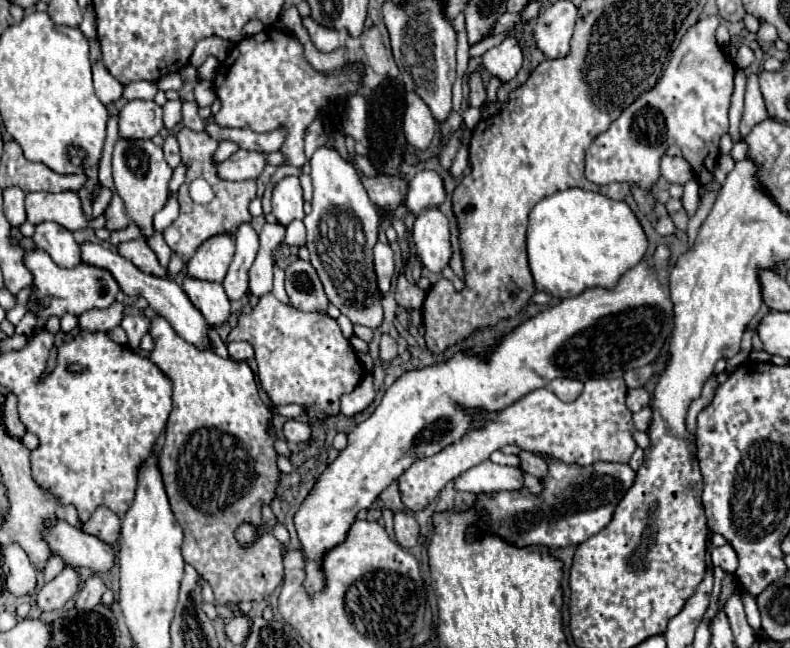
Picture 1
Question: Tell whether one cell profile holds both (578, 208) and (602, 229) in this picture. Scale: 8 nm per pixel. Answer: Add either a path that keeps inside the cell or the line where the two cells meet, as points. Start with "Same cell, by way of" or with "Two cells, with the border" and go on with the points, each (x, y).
Same cell, by way of (584, 229)

